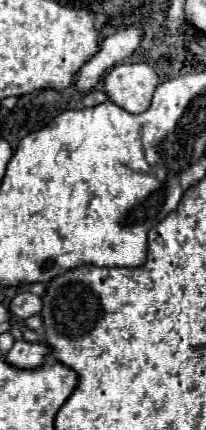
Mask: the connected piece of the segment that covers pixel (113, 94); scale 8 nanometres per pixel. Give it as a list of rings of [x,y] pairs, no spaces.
[[[146,63],[116,65],[104,75],[104,93],[112,103],[128,113],[142,113],[150,107],[158,85],[156,71]]]

